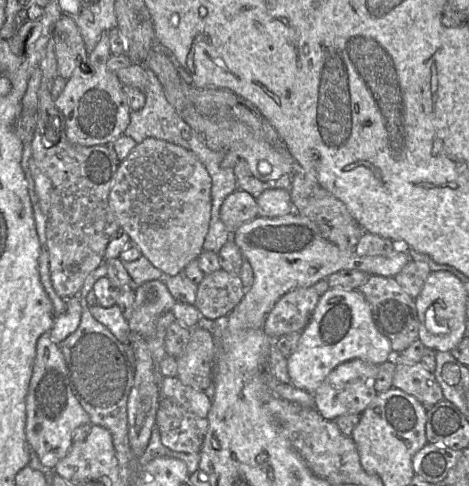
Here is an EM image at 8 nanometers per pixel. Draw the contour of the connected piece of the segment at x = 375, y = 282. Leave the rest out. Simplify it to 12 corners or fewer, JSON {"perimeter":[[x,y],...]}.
{"perimeter":[[371,275],[358,290],[401,353],[419,337],[415,300],[394,277]]}

